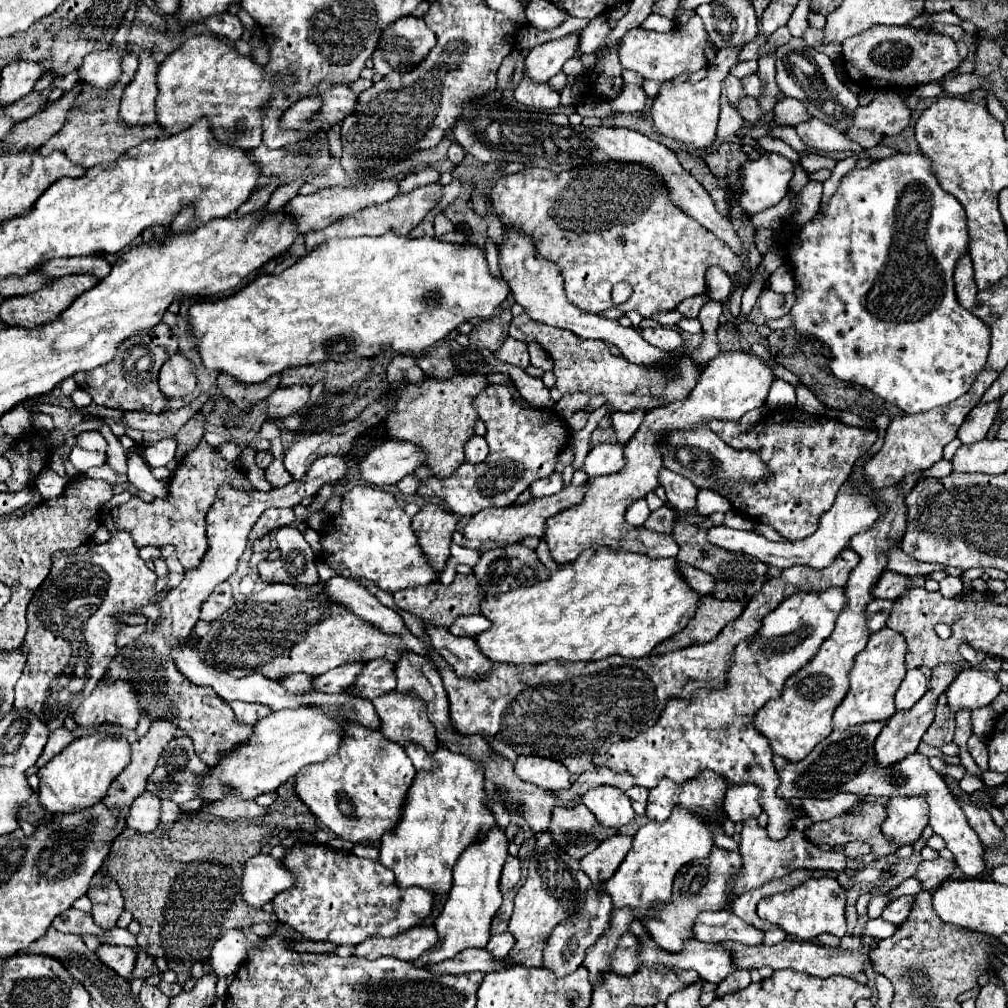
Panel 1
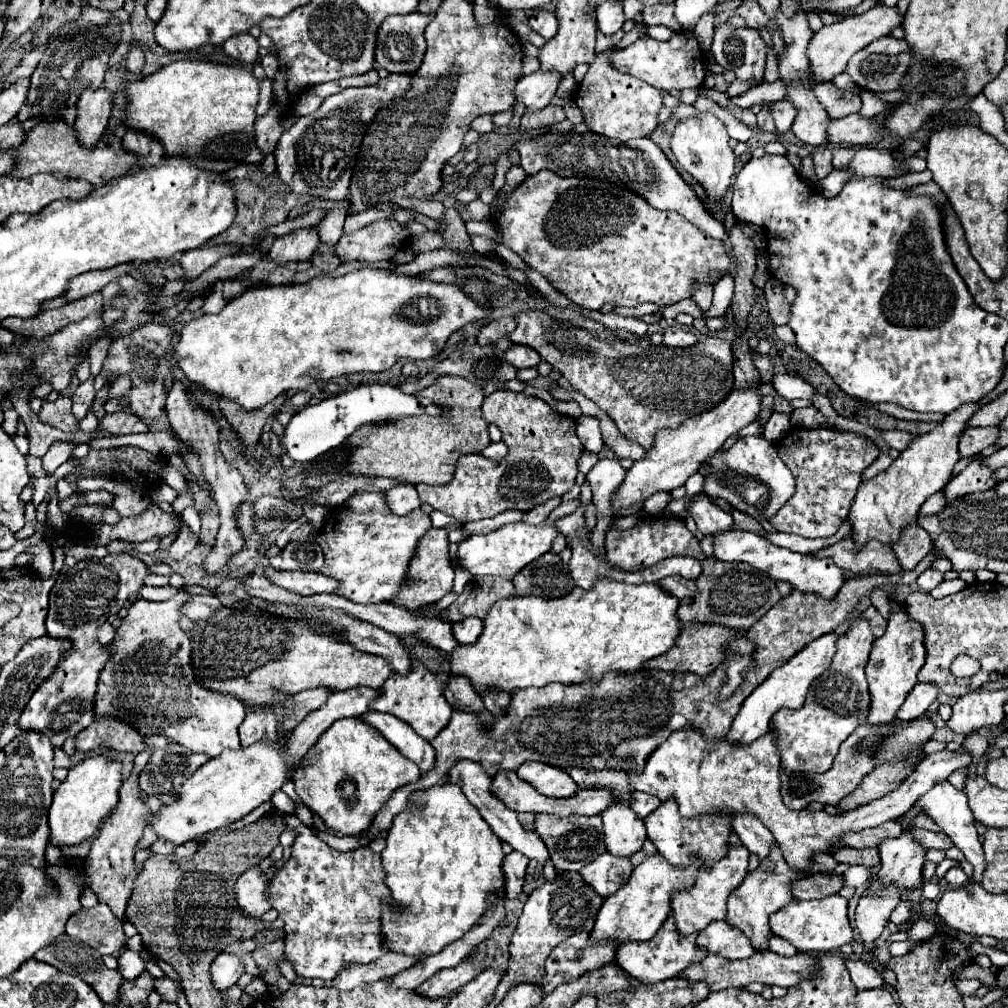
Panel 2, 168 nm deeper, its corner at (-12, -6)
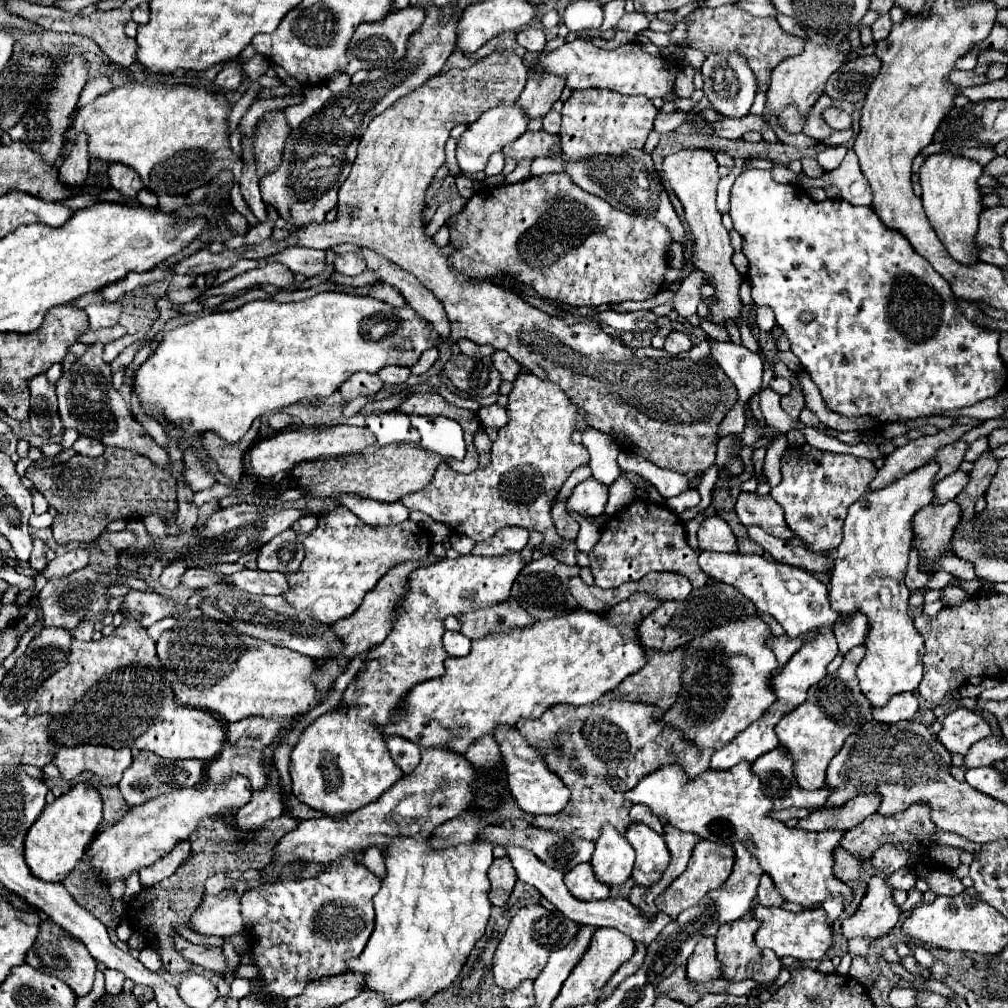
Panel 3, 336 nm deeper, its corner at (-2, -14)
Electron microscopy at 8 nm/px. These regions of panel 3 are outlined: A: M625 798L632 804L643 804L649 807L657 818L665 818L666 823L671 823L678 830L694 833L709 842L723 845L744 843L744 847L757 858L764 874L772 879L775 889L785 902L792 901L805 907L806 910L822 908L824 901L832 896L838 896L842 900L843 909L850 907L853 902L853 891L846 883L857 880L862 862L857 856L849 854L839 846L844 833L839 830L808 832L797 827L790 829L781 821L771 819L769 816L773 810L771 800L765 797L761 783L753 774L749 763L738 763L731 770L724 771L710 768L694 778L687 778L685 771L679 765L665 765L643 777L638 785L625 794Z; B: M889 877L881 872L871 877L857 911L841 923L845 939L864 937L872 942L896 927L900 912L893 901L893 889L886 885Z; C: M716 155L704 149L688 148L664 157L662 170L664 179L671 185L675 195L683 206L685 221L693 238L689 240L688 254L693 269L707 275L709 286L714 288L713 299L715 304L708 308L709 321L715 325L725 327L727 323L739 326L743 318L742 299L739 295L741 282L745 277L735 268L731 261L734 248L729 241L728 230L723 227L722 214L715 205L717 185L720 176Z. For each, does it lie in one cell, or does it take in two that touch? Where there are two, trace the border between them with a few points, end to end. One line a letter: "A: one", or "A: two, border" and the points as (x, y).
A: two, border (838, 846), (832, 851), (832, 873), (845, 884)
B: one
C: one

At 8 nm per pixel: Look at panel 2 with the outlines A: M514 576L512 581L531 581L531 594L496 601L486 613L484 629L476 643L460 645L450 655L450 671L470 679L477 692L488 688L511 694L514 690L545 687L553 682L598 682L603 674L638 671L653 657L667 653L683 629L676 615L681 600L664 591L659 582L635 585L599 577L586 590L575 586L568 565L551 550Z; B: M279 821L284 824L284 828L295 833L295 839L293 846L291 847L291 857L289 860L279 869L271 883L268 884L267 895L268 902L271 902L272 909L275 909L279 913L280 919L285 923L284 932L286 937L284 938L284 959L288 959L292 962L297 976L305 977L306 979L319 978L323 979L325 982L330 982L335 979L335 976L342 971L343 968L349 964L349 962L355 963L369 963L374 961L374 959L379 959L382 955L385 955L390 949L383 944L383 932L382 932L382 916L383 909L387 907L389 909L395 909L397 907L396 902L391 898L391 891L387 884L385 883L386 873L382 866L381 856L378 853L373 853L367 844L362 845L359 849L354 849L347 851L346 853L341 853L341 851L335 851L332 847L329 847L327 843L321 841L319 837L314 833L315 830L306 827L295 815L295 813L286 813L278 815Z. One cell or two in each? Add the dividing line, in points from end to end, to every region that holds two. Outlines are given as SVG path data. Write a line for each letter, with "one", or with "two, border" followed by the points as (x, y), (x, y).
A: two, border (576, 586), (566, 595), (563, 594), (556, 597), (530, 594)
B: one

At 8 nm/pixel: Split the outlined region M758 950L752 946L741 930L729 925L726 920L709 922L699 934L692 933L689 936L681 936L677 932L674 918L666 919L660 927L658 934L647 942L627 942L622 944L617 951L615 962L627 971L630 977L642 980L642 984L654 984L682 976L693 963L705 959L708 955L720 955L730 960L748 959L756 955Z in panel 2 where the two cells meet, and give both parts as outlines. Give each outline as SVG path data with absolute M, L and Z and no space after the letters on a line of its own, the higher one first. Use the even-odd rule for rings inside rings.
M674 918L666 919L660 927L658 934L647 942L627 942L622 944L617 951L615 962L627 971L630 977L642 980L642 984L654 984L682 976L693 963L708 957L709 951L697 946L696 933L681 936L677 932Z
M726 920L709 922L696 937L697 946L709 951L709 954L720 955L730 960L748 959L758 950L752 946L741 930L729 925Z

